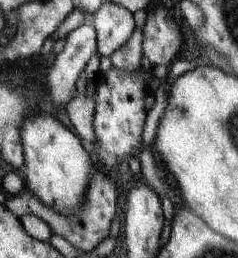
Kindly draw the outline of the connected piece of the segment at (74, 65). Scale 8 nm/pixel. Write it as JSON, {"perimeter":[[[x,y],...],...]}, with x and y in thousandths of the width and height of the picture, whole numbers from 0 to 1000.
{"perimeter":[[[378,85],[332,97],[319,112],[307,112],[269,159],[269,190],[239,213],[227,252],[202,267],[202,291],[193,298],[197,345],[214,353],[210,380],[227,415],[261,415],[277,422],[277,407],[298,384],[311,384],[324,368],[319,314],[336,306],[345,275],[357,271],[370,252],[374,229],[387,229],[387,213],[424,213],[412,178],[403,174],[403,120]]]}

